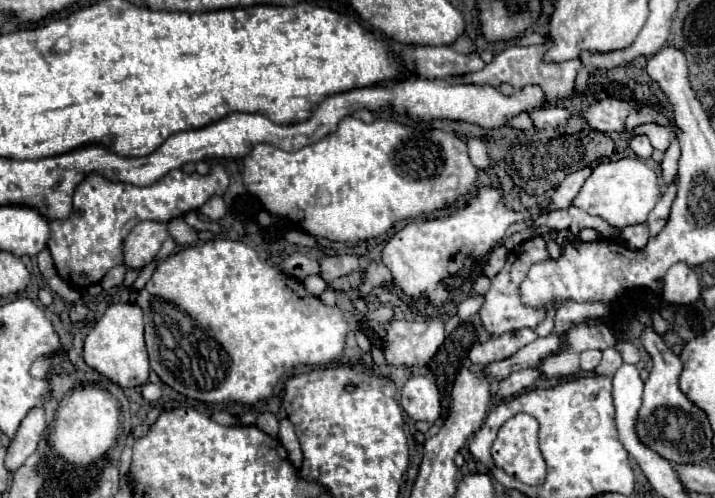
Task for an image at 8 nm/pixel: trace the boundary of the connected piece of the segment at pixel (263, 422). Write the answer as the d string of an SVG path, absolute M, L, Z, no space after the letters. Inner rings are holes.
M262 414L262 416L258 416L258 420L256 420L256 426L262 430L262 432L266 432L266 434L270 434L270 436L278 436L278 420L272 416L272 414Z

